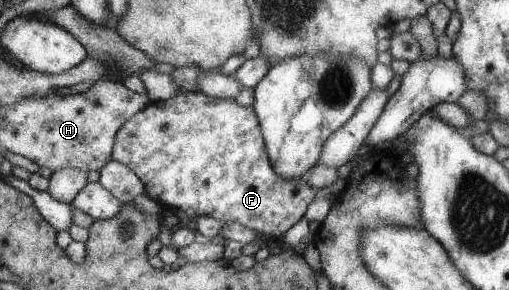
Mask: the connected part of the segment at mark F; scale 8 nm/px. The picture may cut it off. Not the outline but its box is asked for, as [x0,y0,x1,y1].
[111,91,316,237]

